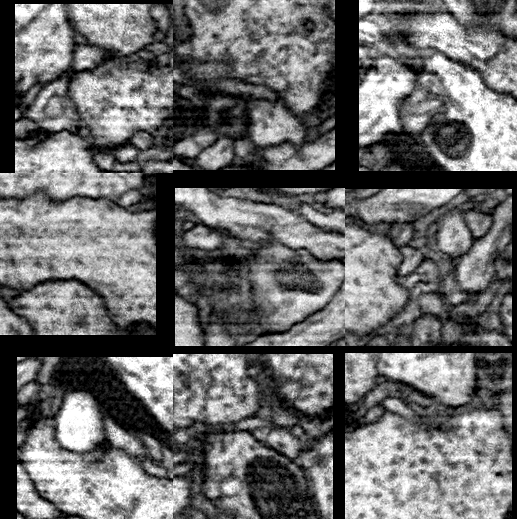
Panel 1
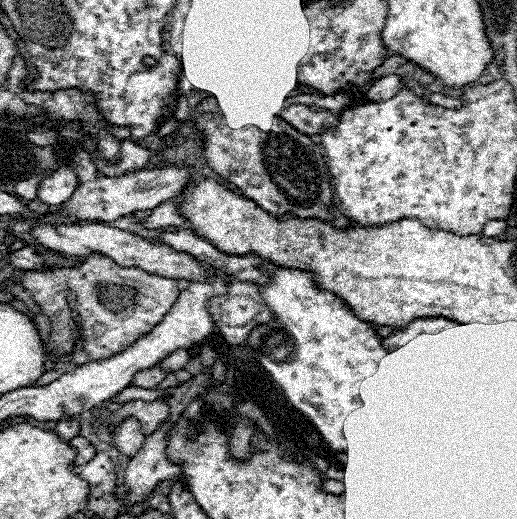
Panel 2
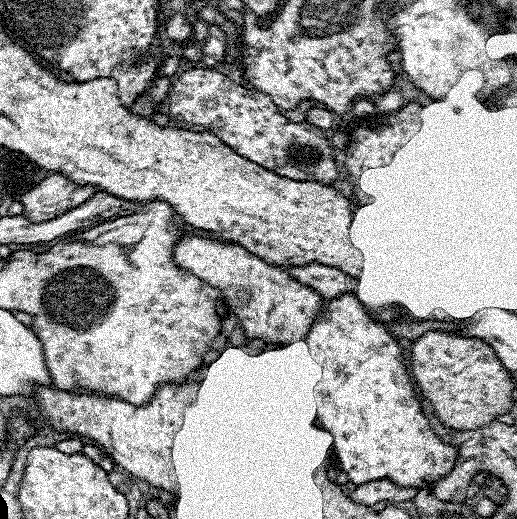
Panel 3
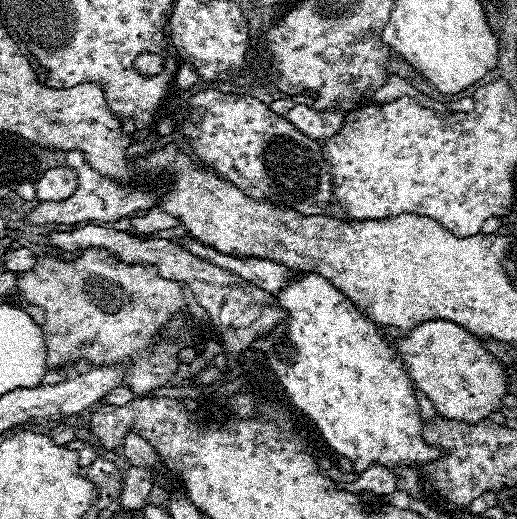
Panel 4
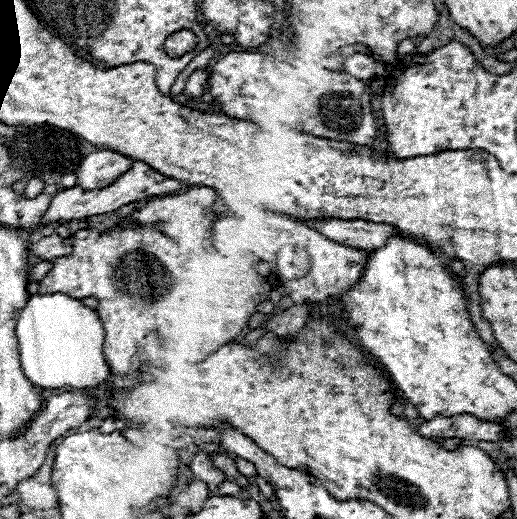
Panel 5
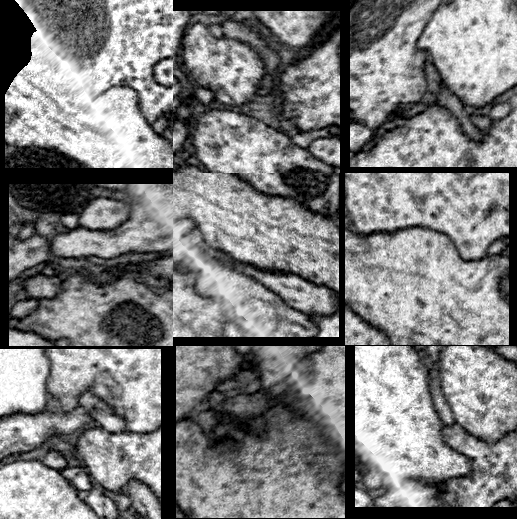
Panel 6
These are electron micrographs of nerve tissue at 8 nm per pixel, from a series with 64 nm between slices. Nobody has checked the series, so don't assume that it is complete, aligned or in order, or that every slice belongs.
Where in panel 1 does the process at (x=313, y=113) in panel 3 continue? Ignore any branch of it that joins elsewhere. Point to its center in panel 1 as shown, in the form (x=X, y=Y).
(x=282, y=440)

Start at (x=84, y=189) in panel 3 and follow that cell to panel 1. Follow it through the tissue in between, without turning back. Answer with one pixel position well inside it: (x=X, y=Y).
(x=215, y=158)

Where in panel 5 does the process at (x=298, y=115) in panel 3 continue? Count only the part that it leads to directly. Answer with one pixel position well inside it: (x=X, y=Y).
(x=333, y=63)

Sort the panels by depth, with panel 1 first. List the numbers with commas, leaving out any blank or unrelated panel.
1, 2, 4, 6, 5, 3

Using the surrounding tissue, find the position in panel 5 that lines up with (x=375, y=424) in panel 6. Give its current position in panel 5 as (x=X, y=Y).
(x=421, y=362)

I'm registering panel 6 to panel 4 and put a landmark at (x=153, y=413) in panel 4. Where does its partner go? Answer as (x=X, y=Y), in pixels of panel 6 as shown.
(x=151, y=447)

